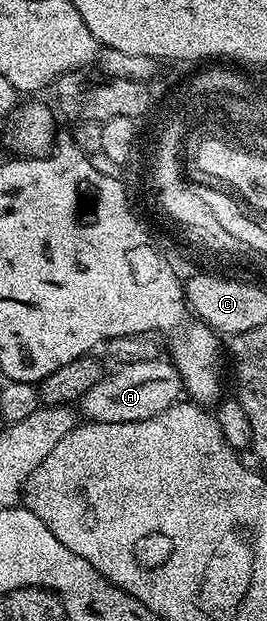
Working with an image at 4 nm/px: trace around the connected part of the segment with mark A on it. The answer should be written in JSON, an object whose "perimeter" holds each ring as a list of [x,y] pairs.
{"perimeter":[[[167,358],[126,363],[112,370],[80,398],[79,414],[89,423],[146,421],[181,402],[182,371]]]}

